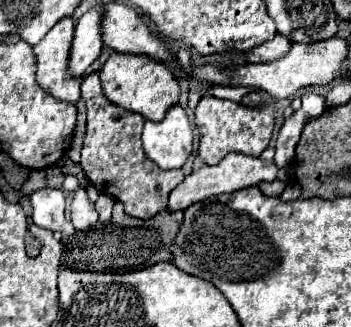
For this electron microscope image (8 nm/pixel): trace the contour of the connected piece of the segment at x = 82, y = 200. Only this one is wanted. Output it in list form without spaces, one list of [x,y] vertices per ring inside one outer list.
[[[78,189],[74,191],[74,199],[72,199],[72,225],[74,229],[78,231],[84,231],[84,229],[90,229],[96,221],[98,221],[98,213],[96,213],[96,207],[94,203],[88,199],[86,191],[84,189]]]

